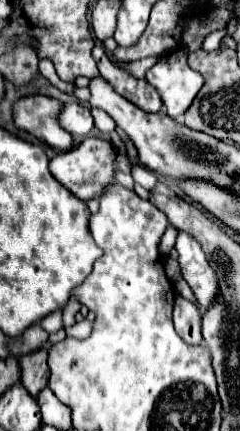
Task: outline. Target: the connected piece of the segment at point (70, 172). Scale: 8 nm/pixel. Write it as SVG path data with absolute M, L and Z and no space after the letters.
M87 137L83 143L79 143L77 147L55 155L49 161L49 169L53 173L53 177L65 185L73 195L77 195L83 201L89 201L91 197L99 195L109 183L115 183L113 179L113 163L115 163L115 149L109 141L105 139L97 139L97 137Z

